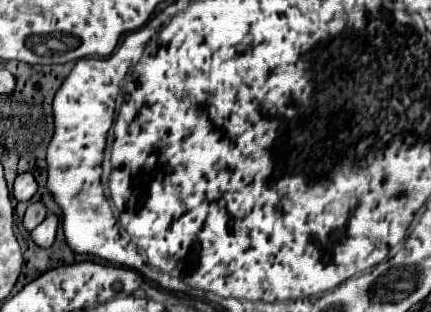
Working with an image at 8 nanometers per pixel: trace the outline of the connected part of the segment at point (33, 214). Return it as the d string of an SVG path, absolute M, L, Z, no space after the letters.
M30 203L28 209L26 209L26 213L24 213L24 221L22 221L24 229L32 231L34 227L38 227L44 221L44 217L46 217L44 205L42 203Z

